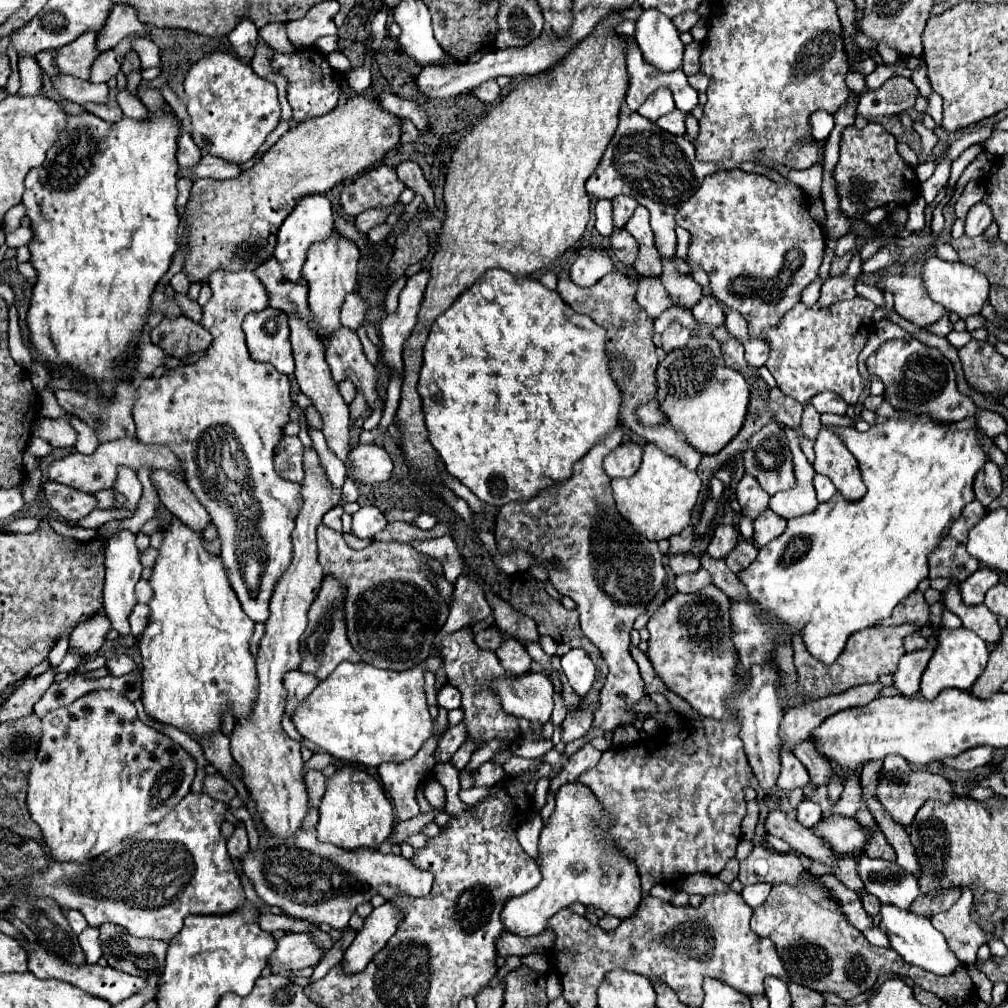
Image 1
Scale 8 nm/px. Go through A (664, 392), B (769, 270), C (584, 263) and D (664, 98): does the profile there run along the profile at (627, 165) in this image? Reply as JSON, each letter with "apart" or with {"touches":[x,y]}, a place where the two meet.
{"A":"apart","B":{"touches":[692,194]},"C":"apart","D":{"touches":[645,117]}}

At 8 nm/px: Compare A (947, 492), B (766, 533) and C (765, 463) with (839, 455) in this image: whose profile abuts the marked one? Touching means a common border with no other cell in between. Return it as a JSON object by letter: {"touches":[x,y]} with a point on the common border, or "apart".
{"A":{"touches":[858,467]},"B":"apart","C":"apart"}

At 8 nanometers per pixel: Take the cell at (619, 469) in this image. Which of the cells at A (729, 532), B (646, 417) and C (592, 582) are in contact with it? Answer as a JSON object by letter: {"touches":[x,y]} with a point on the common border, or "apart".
{"A":"apart","B":"apart","C":{"touches":[605,457]}}

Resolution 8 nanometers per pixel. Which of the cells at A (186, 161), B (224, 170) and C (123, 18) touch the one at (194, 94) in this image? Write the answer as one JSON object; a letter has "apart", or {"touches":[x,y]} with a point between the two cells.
{"A":{"touches":[195,143]},"B":{"touches":[221,158]},"C":"apart"}

